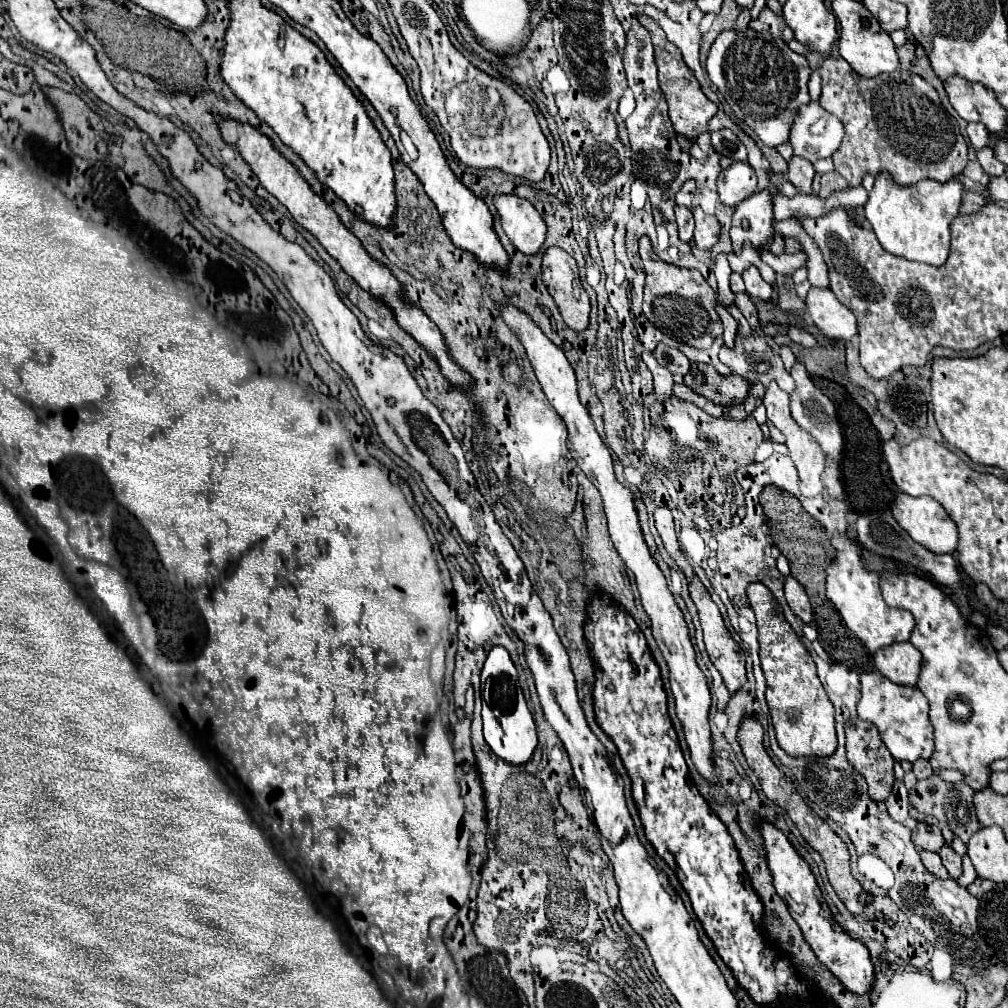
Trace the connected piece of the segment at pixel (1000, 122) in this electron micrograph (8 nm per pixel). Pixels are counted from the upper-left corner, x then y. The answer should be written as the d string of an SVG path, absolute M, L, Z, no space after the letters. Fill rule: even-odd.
M953 75L943 81L945 93L953 109L965 121L979 121L991 133L1005 133L1005 119L1007 111L1001 107L993 95L993 91L981 87L979 83L969 83L959 75Z

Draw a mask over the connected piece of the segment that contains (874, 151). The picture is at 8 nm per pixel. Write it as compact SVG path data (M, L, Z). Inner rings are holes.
M827 57L819 67L819 75L823 81L819 99L821 107L839 117L845 127L845 137L841 147L833 153L833 163L837 173L849 185L861 185L863 175L877 175L881 169L887 169L897 185L915 185L921 179L935 179L939 183L945 183L963 173L967 165L969 145L961 135L957 121L943 109L937 91L919 75L897 69L893 73L883 73L867 79L857 75L843 57Z

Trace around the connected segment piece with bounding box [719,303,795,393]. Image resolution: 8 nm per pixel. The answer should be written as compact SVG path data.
M733 303L733 305L727 305L727 311L735 317L735 321L739 323L739 331L737 331L737 341L735 341L735 347L723 347L721 353L719 353L719 359L721 363L725 363L733 373L745 377L749 383L755 383L755 381L761 381L763 385L769 385L771 381L777 381L777 385L785 391L785 393L791 393L795 389L795 381L793 377L785 371L783 367L783 361L779 357L777 351L773 351L767 341L763 337L759 337L751 325L747 323L747 319L741 315L739 307Z

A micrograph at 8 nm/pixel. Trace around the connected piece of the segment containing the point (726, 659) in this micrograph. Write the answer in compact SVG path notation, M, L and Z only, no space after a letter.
M693 599L703 629L703 643L711 663L723 675L729 693L745 685L745 653L729 635L713 599Z

